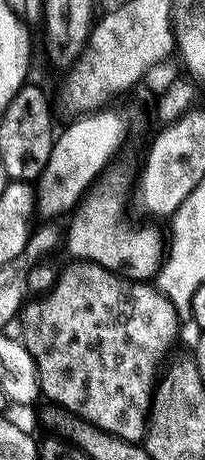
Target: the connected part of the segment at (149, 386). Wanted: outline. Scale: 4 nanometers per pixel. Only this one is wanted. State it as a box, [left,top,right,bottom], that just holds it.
[21,260,181,443]

